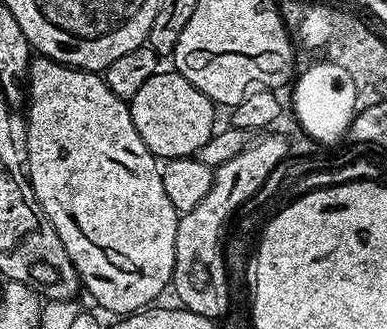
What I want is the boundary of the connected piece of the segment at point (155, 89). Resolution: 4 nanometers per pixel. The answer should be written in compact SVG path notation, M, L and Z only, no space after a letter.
M160 71L154 73L141 91L133 95L129 102L133 127L137 127L137 135L149 147L149 151L159 159L173 157L194 157L205 143L209 143L211 134L216 132L215 112L217 106L189 79L185 79L177 71Z

